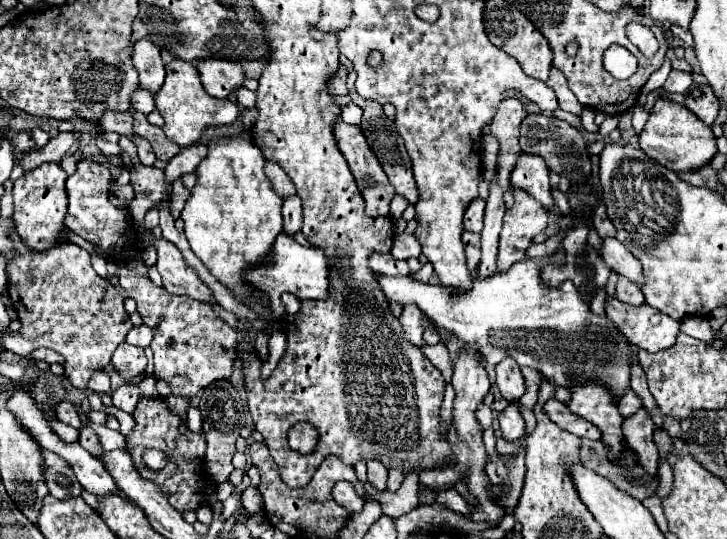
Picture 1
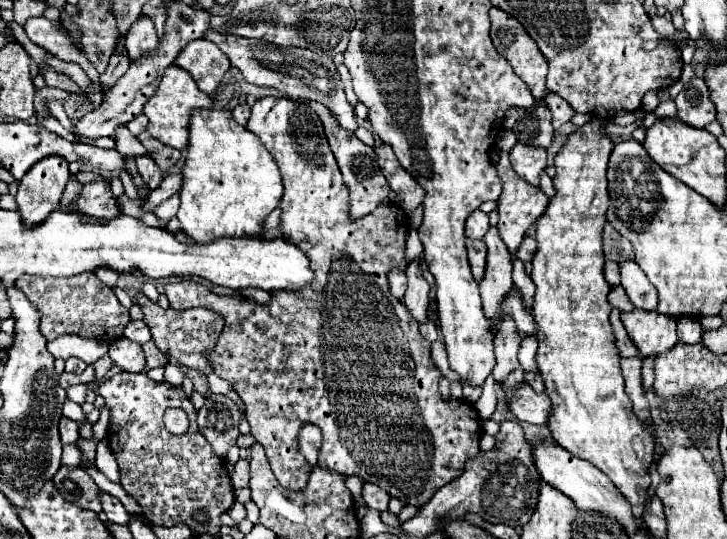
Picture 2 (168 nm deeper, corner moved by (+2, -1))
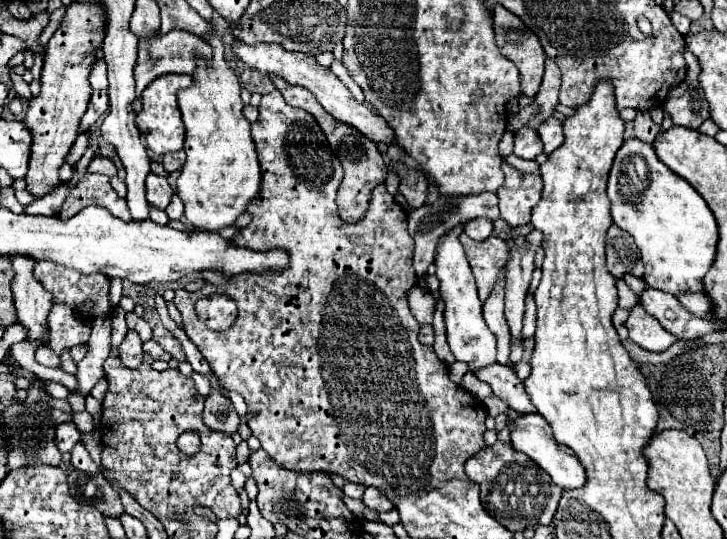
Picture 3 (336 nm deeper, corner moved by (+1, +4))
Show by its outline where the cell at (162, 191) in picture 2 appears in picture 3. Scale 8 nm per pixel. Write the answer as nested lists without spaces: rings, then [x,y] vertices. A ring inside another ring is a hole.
[[[173,193],[171,201],[165,209],[165,212],[167,212],[169,221],[180,219],[183,216],[184,205],[176,193]]]

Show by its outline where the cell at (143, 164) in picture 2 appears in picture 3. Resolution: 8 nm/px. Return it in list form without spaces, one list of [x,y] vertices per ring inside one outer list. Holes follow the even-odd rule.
[[[149,172],[149,176],[147,176],[147,200],[149,200],[149,204],[153,204],[157,208],[167,208],[171,194],[173,194],[173,188],[167,184],[167,178],[159,176],[155,172]]]

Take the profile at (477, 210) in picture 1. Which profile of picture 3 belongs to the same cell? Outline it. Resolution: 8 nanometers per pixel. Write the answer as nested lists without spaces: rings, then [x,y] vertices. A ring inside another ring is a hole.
[[[475,218],[465,224],[465,234],[473,240],[485,240],[491,236],[491,232],[493,232],[493,222],[485,218]]]

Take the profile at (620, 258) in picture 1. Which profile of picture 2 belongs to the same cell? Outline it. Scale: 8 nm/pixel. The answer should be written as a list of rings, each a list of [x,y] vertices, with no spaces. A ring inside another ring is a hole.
[[[632,261],[622,263],[620,275],[622,275],[622,287],[630,295],[630,301],[634,303],[634,307],[644,311],[658,311],[656,287],[646,279],[638,263],[632,263]]]

